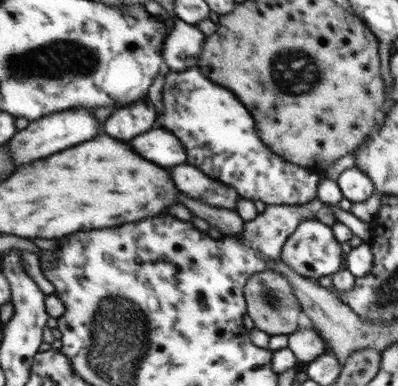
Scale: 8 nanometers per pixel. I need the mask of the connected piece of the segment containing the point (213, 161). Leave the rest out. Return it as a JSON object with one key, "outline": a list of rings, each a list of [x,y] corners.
{"outline":[[[196,65],[182,72],[164,70],[163,79],[161,89],[163,109],[161,109],[161,115],[157,115],[157,119],[161,127],[171,129],[171,133],[179,137],[178,141],[183,141],[183,145],[187,145],[187,164],[193,165],[207,177],[235,188],[239,197],[249,202],[259,200],[265,205],[295,205],[307,203],[317,196],[320,176],[314,171],[279,157],[261,142],[254,128],[253,118],[230,90],[211,83],[210,79],[203,77]]]}

